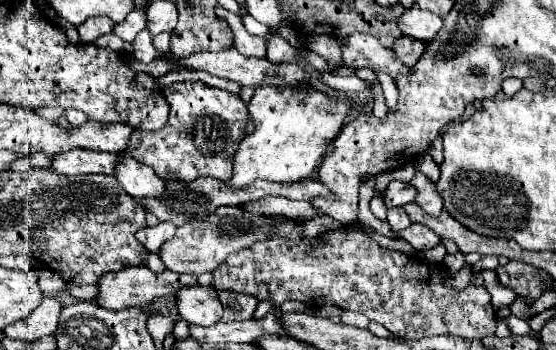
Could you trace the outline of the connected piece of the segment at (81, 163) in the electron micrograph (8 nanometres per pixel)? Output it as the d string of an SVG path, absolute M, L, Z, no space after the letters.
M71 150L59 156L53 156L49 170L59 174L113 174L115 164L123 154L109 152L87 152L87 150Z

